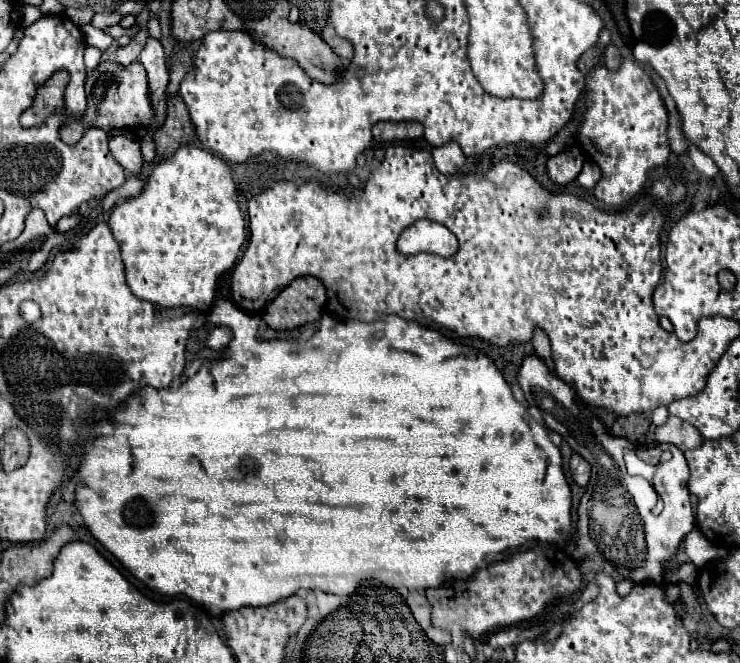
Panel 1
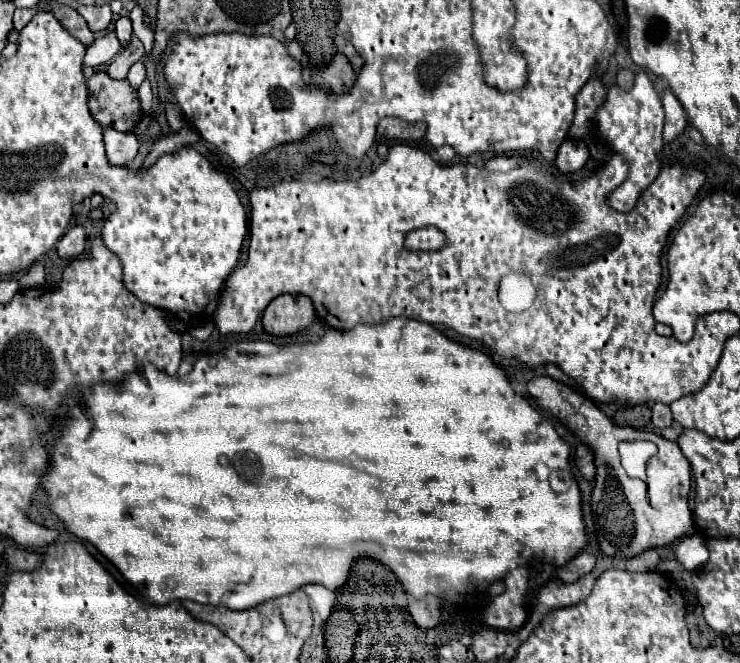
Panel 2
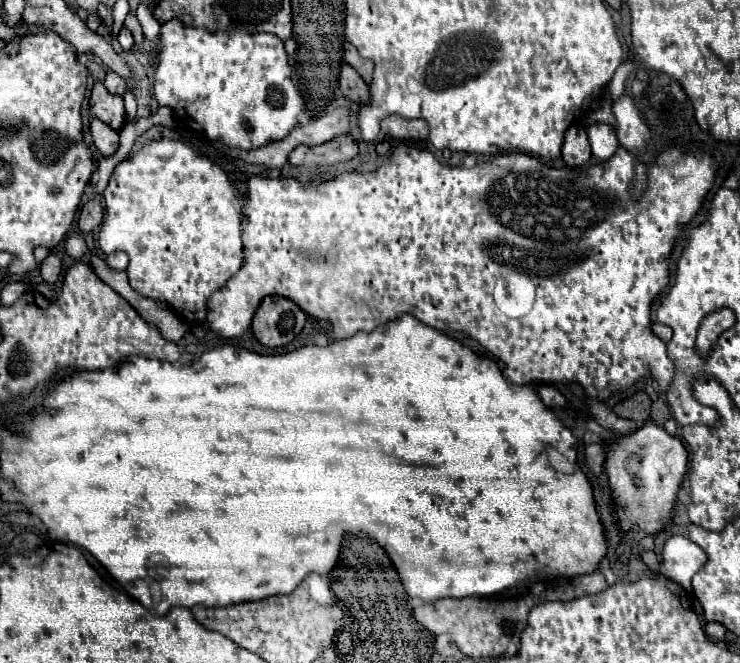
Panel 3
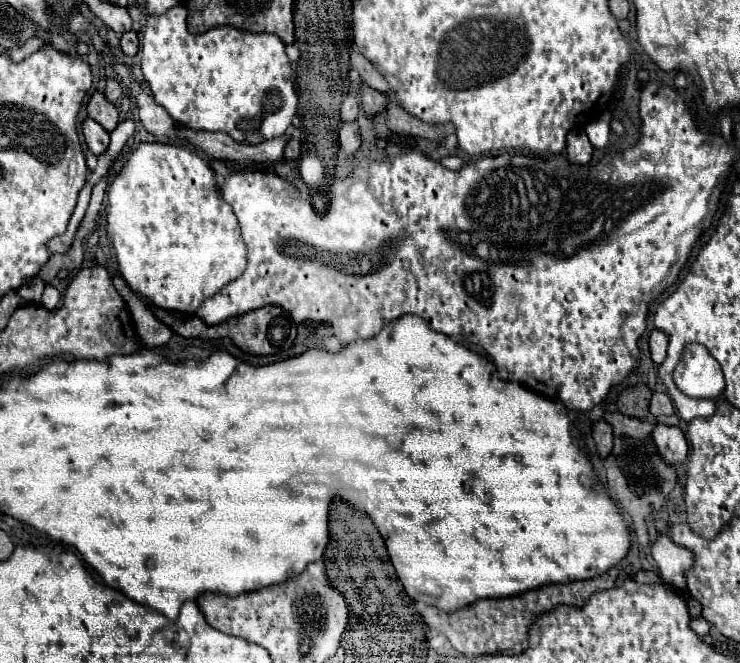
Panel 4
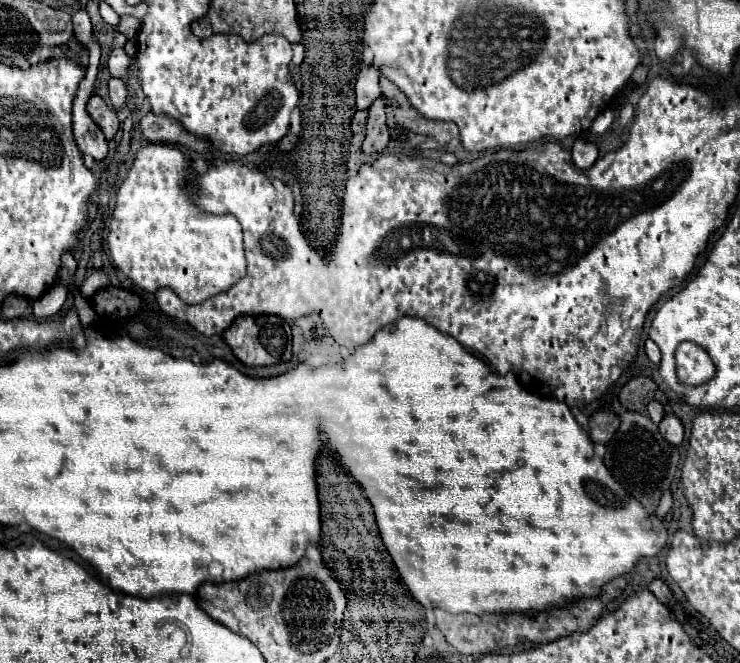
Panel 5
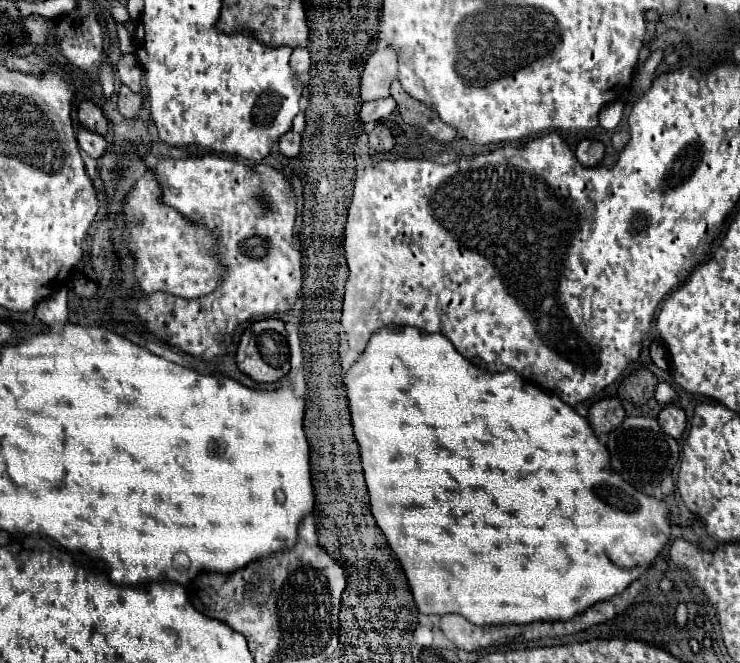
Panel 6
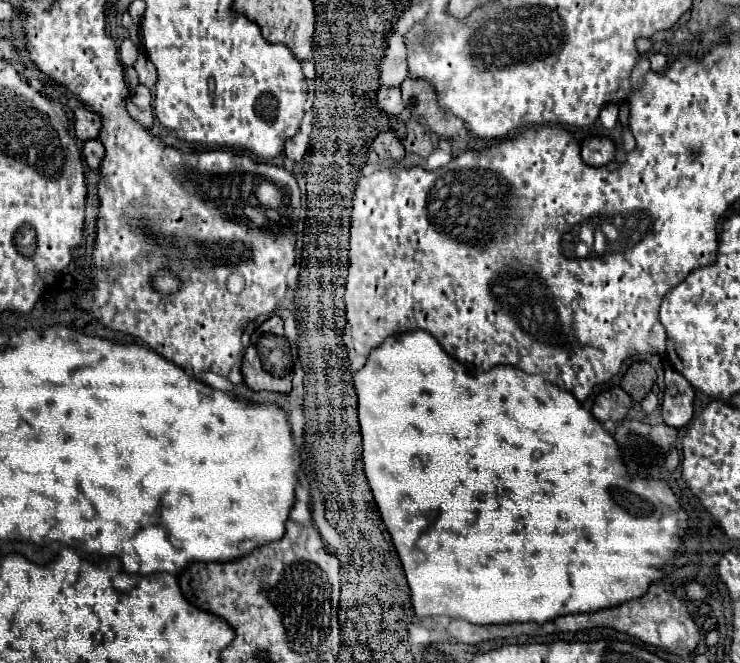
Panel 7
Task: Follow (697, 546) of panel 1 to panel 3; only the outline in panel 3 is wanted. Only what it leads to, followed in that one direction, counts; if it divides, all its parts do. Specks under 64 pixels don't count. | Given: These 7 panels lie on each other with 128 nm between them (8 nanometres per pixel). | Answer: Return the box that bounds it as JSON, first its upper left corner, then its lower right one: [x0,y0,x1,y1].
[662,536,706,590]

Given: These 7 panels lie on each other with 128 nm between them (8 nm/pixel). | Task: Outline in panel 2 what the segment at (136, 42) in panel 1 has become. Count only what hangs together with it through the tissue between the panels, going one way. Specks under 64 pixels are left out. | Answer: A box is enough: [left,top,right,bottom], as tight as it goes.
[106,36,144,78]

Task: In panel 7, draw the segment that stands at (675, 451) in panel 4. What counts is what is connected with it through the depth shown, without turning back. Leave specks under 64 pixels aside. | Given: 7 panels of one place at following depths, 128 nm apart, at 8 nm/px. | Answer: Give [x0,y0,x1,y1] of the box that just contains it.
[662,362,694,428]

